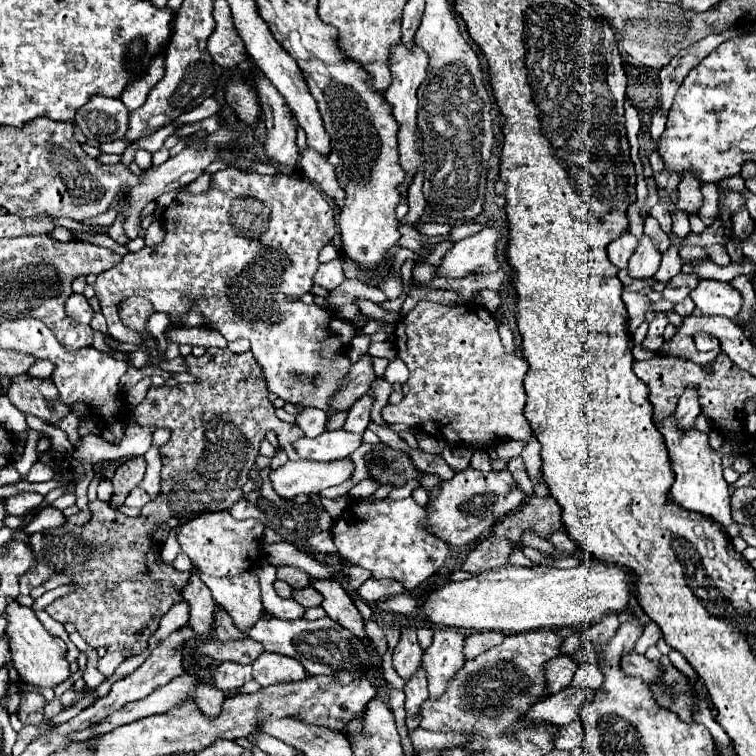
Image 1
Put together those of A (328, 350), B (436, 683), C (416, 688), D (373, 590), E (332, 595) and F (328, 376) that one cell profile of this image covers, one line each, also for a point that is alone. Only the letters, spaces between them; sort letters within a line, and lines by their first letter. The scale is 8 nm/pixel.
A F
B
C
D
E

